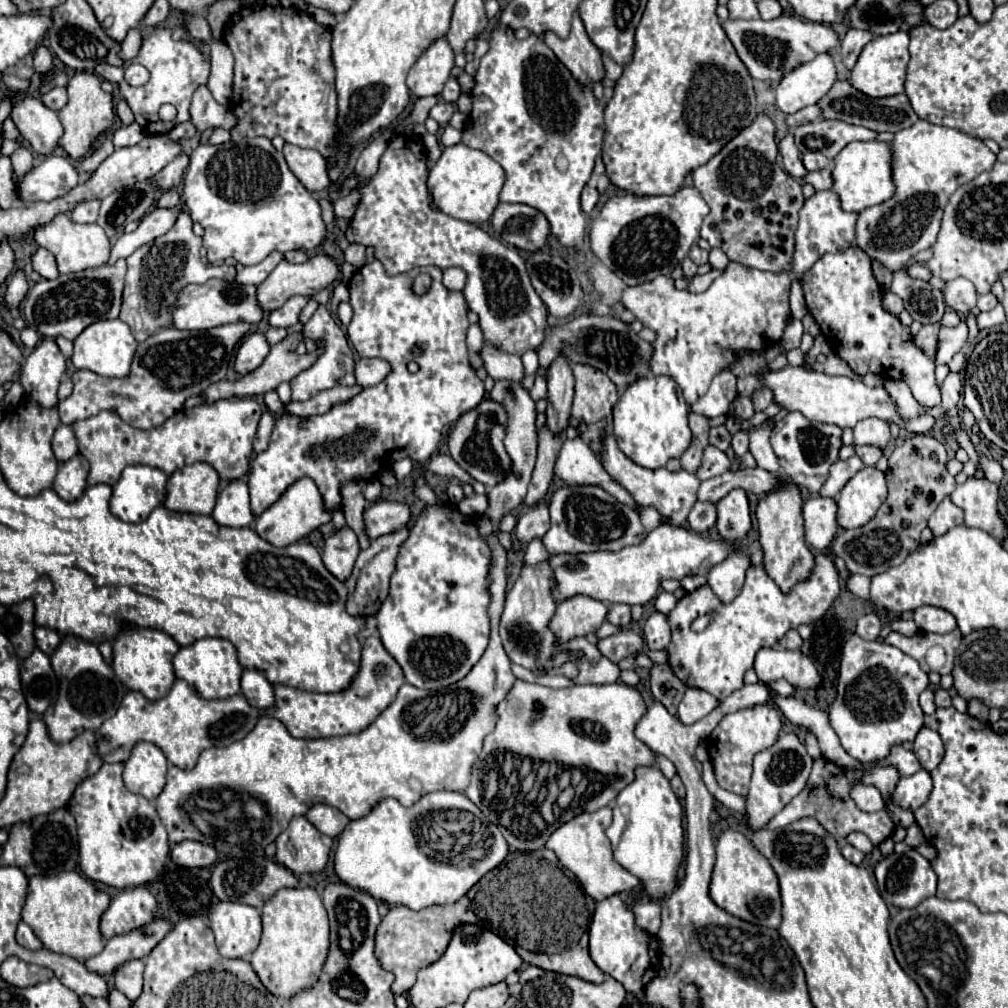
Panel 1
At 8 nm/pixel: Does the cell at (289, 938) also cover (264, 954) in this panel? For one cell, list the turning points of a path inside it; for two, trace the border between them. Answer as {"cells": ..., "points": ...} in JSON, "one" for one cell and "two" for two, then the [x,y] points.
{"cells":"one","points":[[263,950]]}

